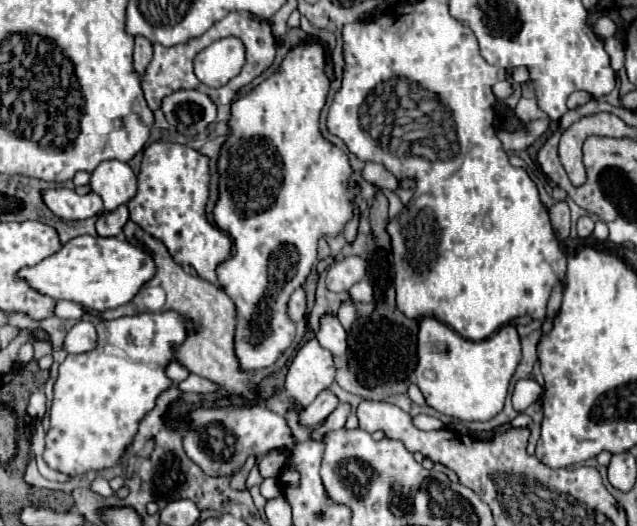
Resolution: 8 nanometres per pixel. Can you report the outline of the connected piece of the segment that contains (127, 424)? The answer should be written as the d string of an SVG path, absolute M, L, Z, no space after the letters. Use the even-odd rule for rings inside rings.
M146 312L138 316L124 316L118 320L100 320L96 330L98 346L92 352L68 354L68 358L60 364L60 374L54 384L50 430L46 434L46 448L42 456L50 468L64 474L102 470L114 466L122 458L126 444L130 444L134 432L138 430L140 418L150 408L154 408L156 396L172 384L172 380L164 376L164 366L174 360L174 344L180 344L186 338L188 330L194 330L194 324L190 320L182 320L176 312Z

